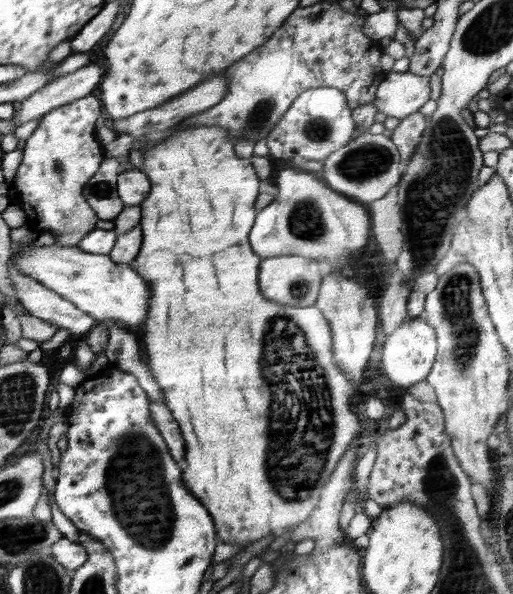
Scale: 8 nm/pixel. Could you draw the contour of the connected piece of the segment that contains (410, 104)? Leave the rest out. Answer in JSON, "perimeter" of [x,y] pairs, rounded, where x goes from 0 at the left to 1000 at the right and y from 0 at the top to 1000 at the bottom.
{"perimeter":[[[758,120],[754,131],[737,145],[727,172],[731,182],[752,195],[778,200],[813,189],[838,167],[836,133],[797,120]]]}

